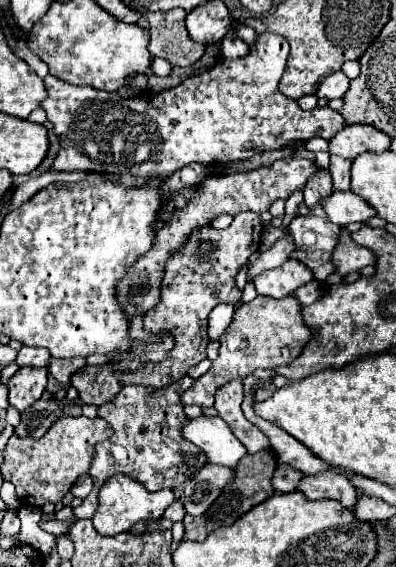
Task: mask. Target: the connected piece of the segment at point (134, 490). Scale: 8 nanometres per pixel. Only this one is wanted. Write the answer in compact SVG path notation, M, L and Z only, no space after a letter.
M115 474L99 490L99 506L97 506L95 516L91 518L91 522L93 522L95 530L101 532L103 536L117 536L121 532L129 532L141 520L161 518L163 512L167 510L167 506L171 506L173 502L175 502L173 490L149 492L137 480L133 480L129 476L123 476L123 474Z

